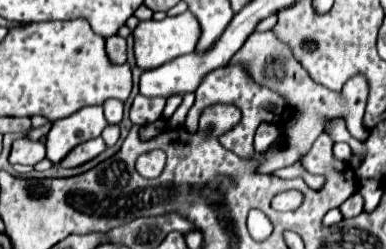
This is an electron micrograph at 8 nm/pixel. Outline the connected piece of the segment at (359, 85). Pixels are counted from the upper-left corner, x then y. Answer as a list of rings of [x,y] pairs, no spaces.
[[[271,31],[265,33],[251,33],[249,39],[243,43],[243,47],[231,57],[229,65],[243,65],[247,67],[247,73],[251,75],[251,79],[255,79],[255,83],[283,95],[283,99],[287,99],[287,103],[291,107],[299,107],[301,117],[297,121],[297,125],[285,129],[281,133],[279,139],[281,141],[281,149],[279,153],[273,153],[269,157],[269,161],[261,167],[261,171],[277,171],[281,167],[287,167],[295,161],[299,161],[309,149],[311,149],[315,140],[323,132],[324,123],[327,119],[341,117],[347,123],[347,129],[351,131],[351,135],[359,141],[367,139],[369,131],[363,126],[363,116],[366,108],[369,86],[363,75],[353,77],[343,91],[331,91],[323,85],[317,85],[307,71],[293,59],[293,53],[287,45],[283,45]]]

